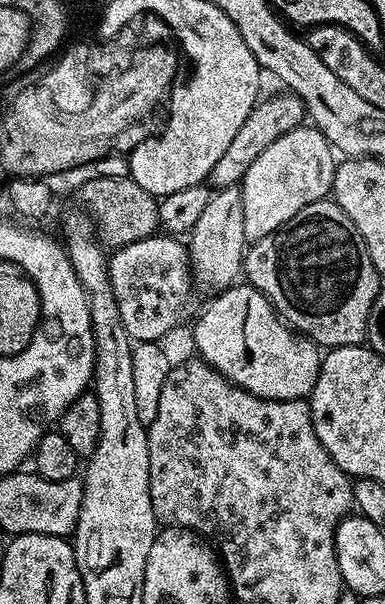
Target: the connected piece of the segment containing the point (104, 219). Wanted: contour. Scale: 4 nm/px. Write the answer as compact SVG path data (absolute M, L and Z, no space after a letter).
M131 175L126 177L93 176L80 189L80 201L89 209L99 240L108 247L129 245L138 239L153 236L161 228L160 201L142 191Z

